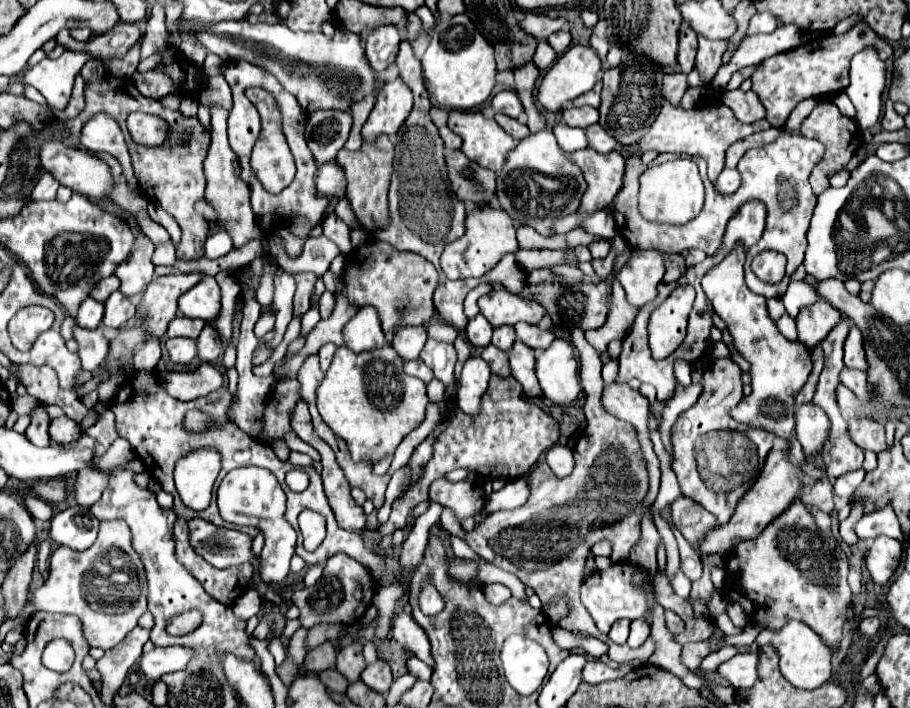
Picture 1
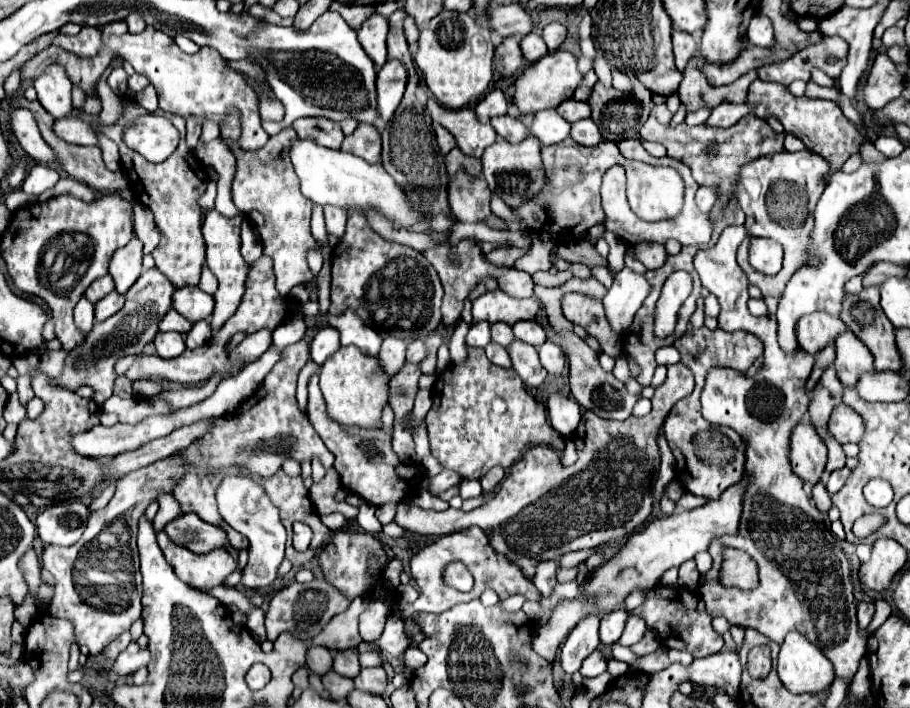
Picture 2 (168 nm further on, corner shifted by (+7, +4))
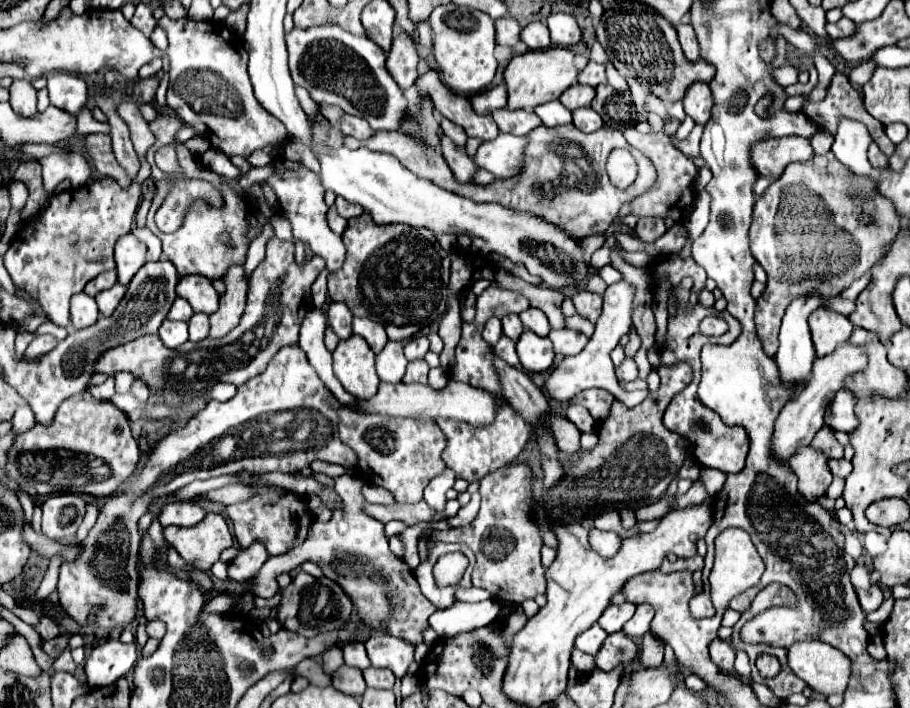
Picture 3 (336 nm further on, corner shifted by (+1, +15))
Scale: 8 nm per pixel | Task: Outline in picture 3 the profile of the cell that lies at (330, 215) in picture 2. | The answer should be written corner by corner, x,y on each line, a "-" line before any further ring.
337,197
335,205
337,205
337,213
339,213
341,217
345,217
345,219
351,219
351,217
359,217
359,215
363,213
361,205
351,205
351,203
349,203
349,201
345,201
343,197

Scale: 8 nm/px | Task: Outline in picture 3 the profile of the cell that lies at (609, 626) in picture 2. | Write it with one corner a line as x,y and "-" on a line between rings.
621,603
621,605
609,605
609,609
603,611
603,615
599,617
599,625
607,631
607,633
615,633
621,631
623,625
633,617
635,613
635,605
633,603

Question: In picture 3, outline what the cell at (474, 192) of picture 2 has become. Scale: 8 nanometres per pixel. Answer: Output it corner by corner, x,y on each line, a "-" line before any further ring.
439,133
439,139
441,139
443,157
445,157
447,165
451,167
455,179
457,181
471,181
473,173
477,171
477,165
473,163
473,159
465,153
463,147
453,145
453,141
449,141
449,137
445,137
443,133

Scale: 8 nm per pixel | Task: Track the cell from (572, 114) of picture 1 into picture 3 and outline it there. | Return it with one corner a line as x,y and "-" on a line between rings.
571,85
563,95
561,95
561,103
569,109
569,111
575,111
577,107
585,107
593,101
595,97
595,89
589,87
589,85

